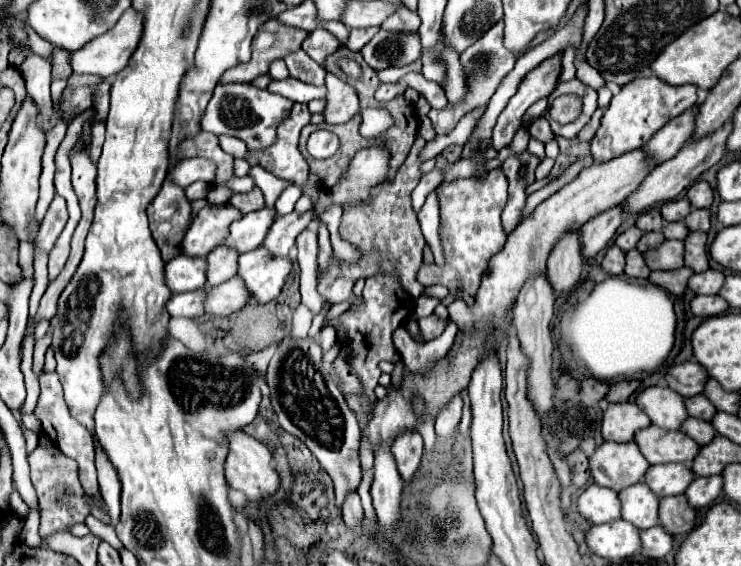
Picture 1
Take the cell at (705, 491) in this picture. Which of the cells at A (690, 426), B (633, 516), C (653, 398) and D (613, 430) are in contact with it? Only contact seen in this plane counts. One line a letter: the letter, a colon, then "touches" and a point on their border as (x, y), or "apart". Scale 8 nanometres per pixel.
A: apart
B: apart
C: apart
D: apart

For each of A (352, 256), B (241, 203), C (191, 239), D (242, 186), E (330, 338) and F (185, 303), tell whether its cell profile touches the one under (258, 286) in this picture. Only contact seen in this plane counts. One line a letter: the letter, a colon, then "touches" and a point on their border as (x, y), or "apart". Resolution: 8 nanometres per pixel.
A: apart
B: apart
C: apart
D: apart
E: apart
F: apart

